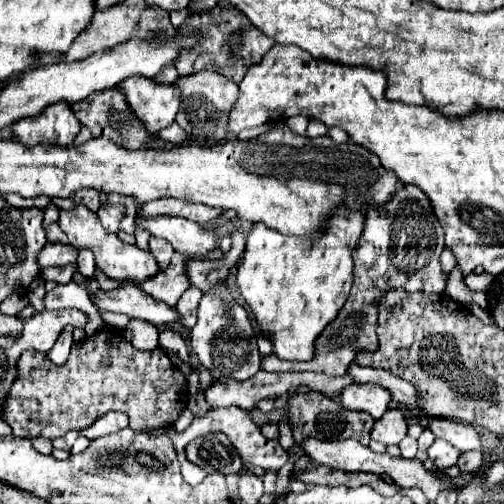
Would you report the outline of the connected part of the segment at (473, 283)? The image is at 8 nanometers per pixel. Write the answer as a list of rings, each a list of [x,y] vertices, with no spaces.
[[[470,274],[470,276],[464,276],[464,284],[468,290],[472,292],[488,292],[490,286],[494,282],[494,276],[488,276],[488,274]]]

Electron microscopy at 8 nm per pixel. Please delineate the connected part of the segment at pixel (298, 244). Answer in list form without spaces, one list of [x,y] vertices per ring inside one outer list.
[[[336,206],[326,224],[328,232],[318,238],[284,236],[266,224],[254,224],[254,228],[248,232],[246,250],[238,264],[238,286],[262,332],[270,334],[272,342],[276,344],[276,356],[282,360],[310,360],[316,336],[338,316],[340,308],[344,306],[352,286],[352,250],[356,248],[364,230],[364,218],[364,208],[350,210],[346,206]]]

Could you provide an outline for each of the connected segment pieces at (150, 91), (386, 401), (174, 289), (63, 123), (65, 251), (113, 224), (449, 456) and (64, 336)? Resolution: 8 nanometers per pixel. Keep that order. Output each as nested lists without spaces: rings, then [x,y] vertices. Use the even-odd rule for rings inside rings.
[[[130,76],[116,84],[116,88],[124,94],[128,108],[144,124],[150,136],[174,122],[180,108],[180,92],[176,92],[174,86],[156,84],[144,76]]]
[[[348,384],[340,392],[342,406],[348,410],[362,410],[372,414],[374,418],[380,418],[392,402],[392,396],[388,390],[376,386],[376,384]]]
[[[174,252],[170,266],[164,272],[142,282],[140,284],[142,290],[148,292],[156,300],[164,300],[166,304],[176,304],[180,300],[180,296],[190,288],[190,280],[186,274],[188,260],[190,260],[188,256]]]
[[[56,102],[42,110],[42,114],[18,120],[12,124],[14,136],[28,148],[42,144],[44,140],[56,140],[56,144],[72,144],[80,132],[80,122],[76,120],[68,102]]]
[[[46,244],[42,252],[38,254],[38,264],[40,268],[50,268],[50,266],[68,266],[76,264],[78,250],[72,248],[70,244]]]
[[[116,204],[116,206],[104,206],[98,210],[98,218],[104,226],[106,232],[112,232],[112,234],[118,234],[120,230],[120,220],[126,216],[126,206],[122,204]]]
[[[434,440],[434,444],[428,448],[428,458],[438,466],[438,468],[448,468],[458,462],[460,450],[452,448],[446,440]]]
[[[64,328],[60,338],[56,340],[56,344],[52,346],[52,350],[48,352],[48,358],[56,364],[64,364],[68,360],[68,354],[70,354],[70,348],[72,348],[72,328]]]

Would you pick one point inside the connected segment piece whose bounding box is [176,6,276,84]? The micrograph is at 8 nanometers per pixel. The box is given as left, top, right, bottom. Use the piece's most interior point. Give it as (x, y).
(232, 44)

